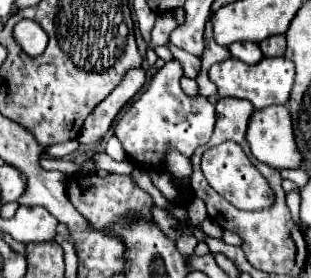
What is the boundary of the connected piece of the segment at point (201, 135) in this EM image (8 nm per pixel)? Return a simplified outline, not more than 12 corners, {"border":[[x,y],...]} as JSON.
{"border":[[166,63],[114,127],[142,171],[170,149],[192,155],[214,129],[214,105],[180,89]]}

